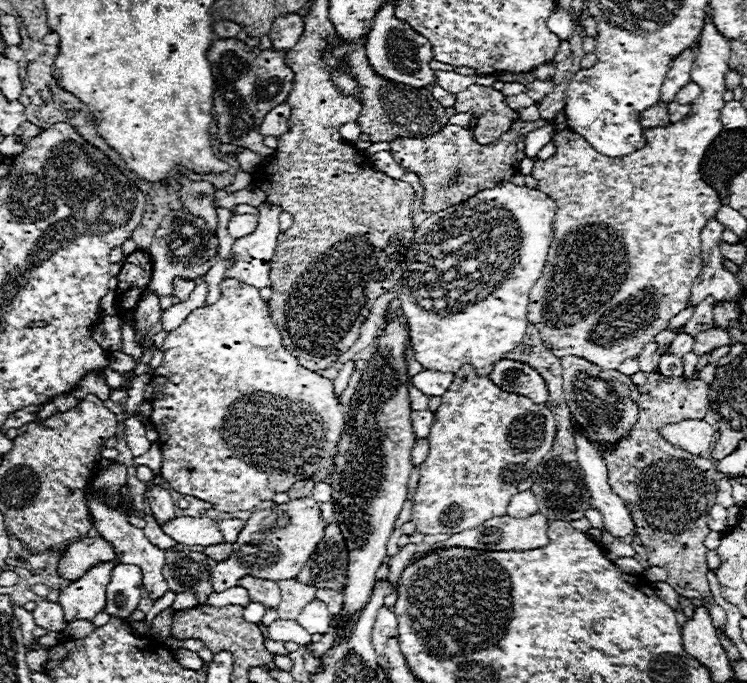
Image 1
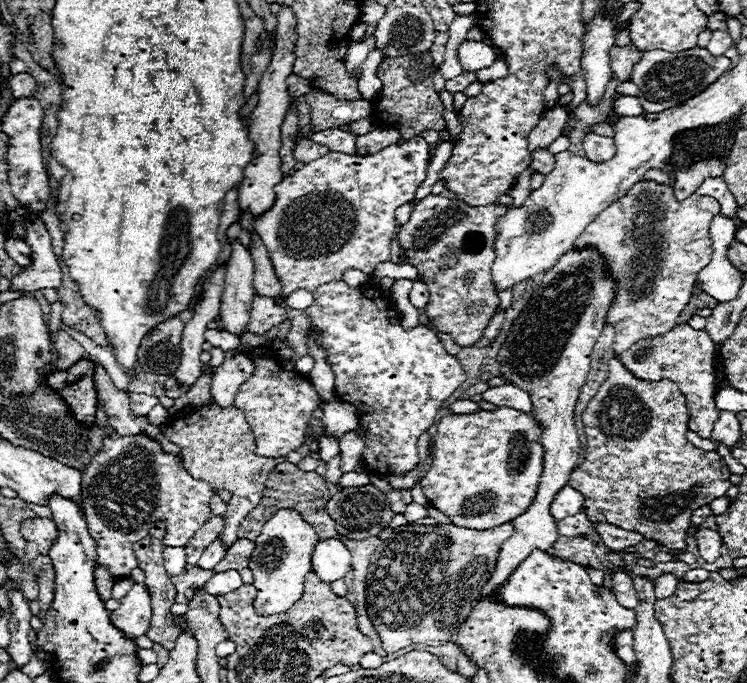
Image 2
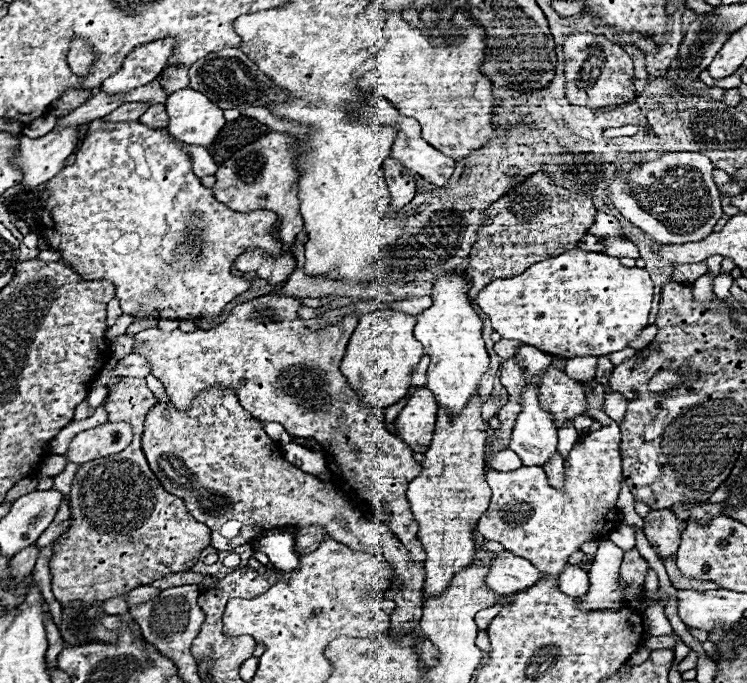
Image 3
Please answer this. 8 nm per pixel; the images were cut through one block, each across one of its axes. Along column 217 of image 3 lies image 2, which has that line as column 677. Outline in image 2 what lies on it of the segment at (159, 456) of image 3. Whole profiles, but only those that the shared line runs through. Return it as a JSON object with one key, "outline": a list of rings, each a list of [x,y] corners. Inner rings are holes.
{"outline":[[[618,358],[608,360],[608,378],[582,414],[588,440],[586,456],[568,480],[568,486],[580,490],[584,496],[584,512],[592,524],[606,522],[622,530],[638,532],[646,540],[656,540],[668,550],[686,546],[692,512],[710,504],[714,498],[724,496],[730,488],[730,470],[726,460],[720,454],[700,450],[686,440],[688,418],[686,400],[674,382],[640,380],[632,376]]]}

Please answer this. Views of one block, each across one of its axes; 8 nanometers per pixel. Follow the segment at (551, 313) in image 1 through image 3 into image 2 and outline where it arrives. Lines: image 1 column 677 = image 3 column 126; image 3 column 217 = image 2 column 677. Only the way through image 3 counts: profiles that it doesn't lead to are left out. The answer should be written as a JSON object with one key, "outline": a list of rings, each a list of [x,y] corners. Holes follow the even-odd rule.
{"outline":[[[640,180],[628,196],[600,212],[576,240],[576,248],[596,248],[616,280],[616,300],[606,316],[606,324],[614,328],[616,356],[636,340],[662,336],[676,326],[676,318],[690,302],[696,272],[712,258],[710,224],[716,214],[720,214],[720,204],[714,198],[692,194],[688,200],[676,200],[672,186]]]}

